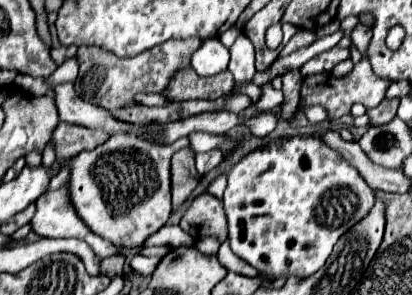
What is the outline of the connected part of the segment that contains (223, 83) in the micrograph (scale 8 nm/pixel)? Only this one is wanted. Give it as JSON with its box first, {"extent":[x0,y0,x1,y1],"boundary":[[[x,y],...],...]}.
{"extent":[162,68,234,102],"boundary":[[[192,68],[180,70],[170,80],[170,86],[162,90],[162,96],[166,96],[170,102],[184,102],[184,100],[216,100],[220,96],[230,94],[234,86],[234,78],[228,70],[222,74],[202,78],[194,74]]]}

